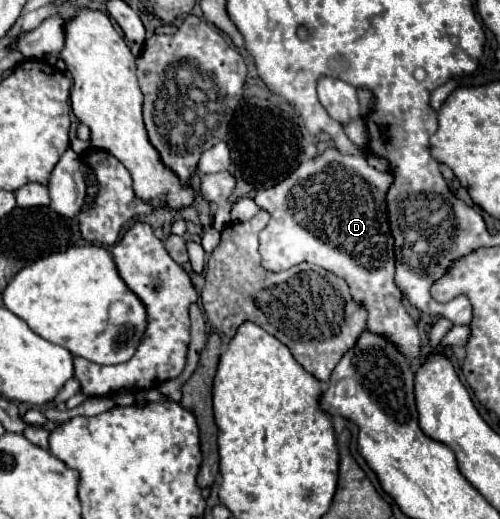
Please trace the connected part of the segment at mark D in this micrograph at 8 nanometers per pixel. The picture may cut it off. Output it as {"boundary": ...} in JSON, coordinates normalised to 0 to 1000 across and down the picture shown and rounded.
{"boundary":[[[660,281],[652,293],[620,308],[608,308],[592,324],[592,331],[584,331],[584,339],[576,339],[568,351],[512,370],[508,389],[524,405],[540,408],[540,428],[520,447],[520,489],[524,489],[524,513],[540,524],[564,524],[588,509],[624,505],[668,524],[672,532],[684,532],[696,543],[708,578],[736,593],[736,636],[784,655],[804,682],[836,686],[840,678],[836,632],[832,620],[820,613],[820,605],[808,597],[804,563],[788,543],[792,524],[788,459],[780,447],[776,401],[772,401],[772,374],[780,358],[784,358],[784,335],[740,324],[728,301],[684,297],[676,285]]]}

